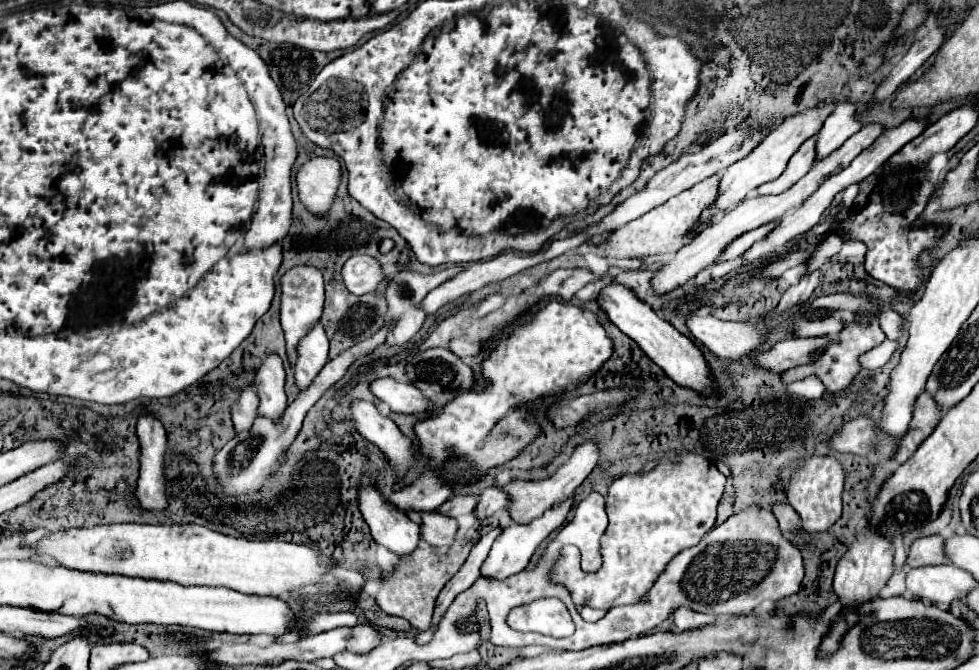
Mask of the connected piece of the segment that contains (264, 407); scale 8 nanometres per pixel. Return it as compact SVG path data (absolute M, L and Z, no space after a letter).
M268 352L262 364L256 368L254 384L260 398L258 412L268 418L280 418L282 410L286 408L286 394L284 394L284 368L276 352Z

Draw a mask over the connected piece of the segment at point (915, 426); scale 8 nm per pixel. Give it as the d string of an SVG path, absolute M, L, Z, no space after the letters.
M922 392L918 396L918 406L922 406L922 410L914 414L914 422L910 424L910 434L902 438L902 450L898 450L898 458L896 458L898 464L906 462L916 452L916 448L932 434L932 430L942 418L942 406L934 400L930 392Z

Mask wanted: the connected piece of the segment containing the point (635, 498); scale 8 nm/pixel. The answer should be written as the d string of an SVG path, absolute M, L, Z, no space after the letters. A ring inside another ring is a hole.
M682 450L682 462L678 466L670 464L670 458L662 458L660 464L648 474L628 474L614 480L606 498L606 512L610 524L602 538L602 568L594 574L583 572L579 565L577 549L569 545L562 549L560 557L550 570L552 584L564 584L566 588L570 588L572 602L576 606L610 610L612 606L634 604L638 596L642 596L652 586L664 566L678 552L682 552L684 548L692 548L714 526L716 506L724 494L724 486L726 478L720 474L714 462L686 450Z

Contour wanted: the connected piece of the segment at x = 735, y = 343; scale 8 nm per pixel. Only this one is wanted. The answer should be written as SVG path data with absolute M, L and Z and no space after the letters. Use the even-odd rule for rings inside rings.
M692 314L686 320L690 334L718 358L738 360L762 342L764 326L756 322L724 322L710 314Z

